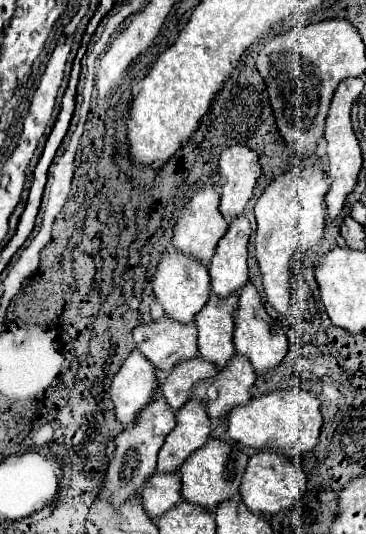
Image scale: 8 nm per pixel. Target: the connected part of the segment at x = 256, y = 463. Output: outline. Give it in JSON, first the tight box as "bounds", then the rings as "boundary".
{"bounds":[242,453,306,517],"boundary":[[[258,453],[248,461],[248,469],[242,477],[242,501],[252,513],[260,513],[264,517],[278,515],[284,509],[290,509],[300,501],[306,493],[306,477],[304,473],[290,463],[286,457],[276,453]]]}

